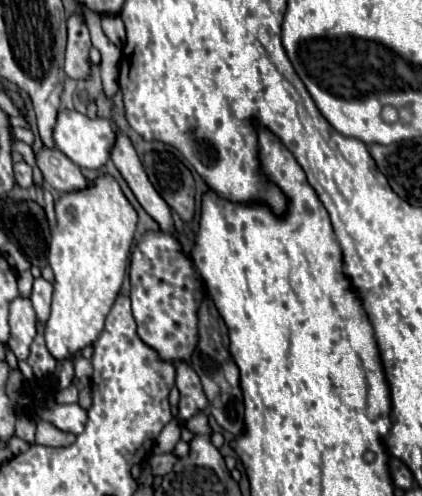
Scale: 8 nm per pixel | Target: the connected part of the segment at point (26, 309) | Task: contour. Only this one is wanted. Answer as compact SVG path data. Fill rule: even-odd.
M17 296L9 304L9 326L11 326L11 336L9 336L9 346L15 352L19 360L25 360L29 356L29 344L35 338L35 310L29 298Z

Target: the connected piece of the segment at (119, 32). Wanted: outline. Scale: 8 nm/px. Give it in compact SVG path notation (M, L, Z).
M101 14L101 28L103 28L105 36L121 49L125 42L123 20L119 16L113 16L113 14Z

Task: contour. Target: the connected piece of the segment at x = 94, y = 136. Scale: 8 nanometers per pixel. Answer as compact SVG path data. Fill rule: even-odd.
M59 110L57 122L53 126L53 142L55 146L77 166L89 168L89 170L99 170L113 148L115 132L113 132L113 122L107 118L89 118L85 114L79 114L77 110Z

